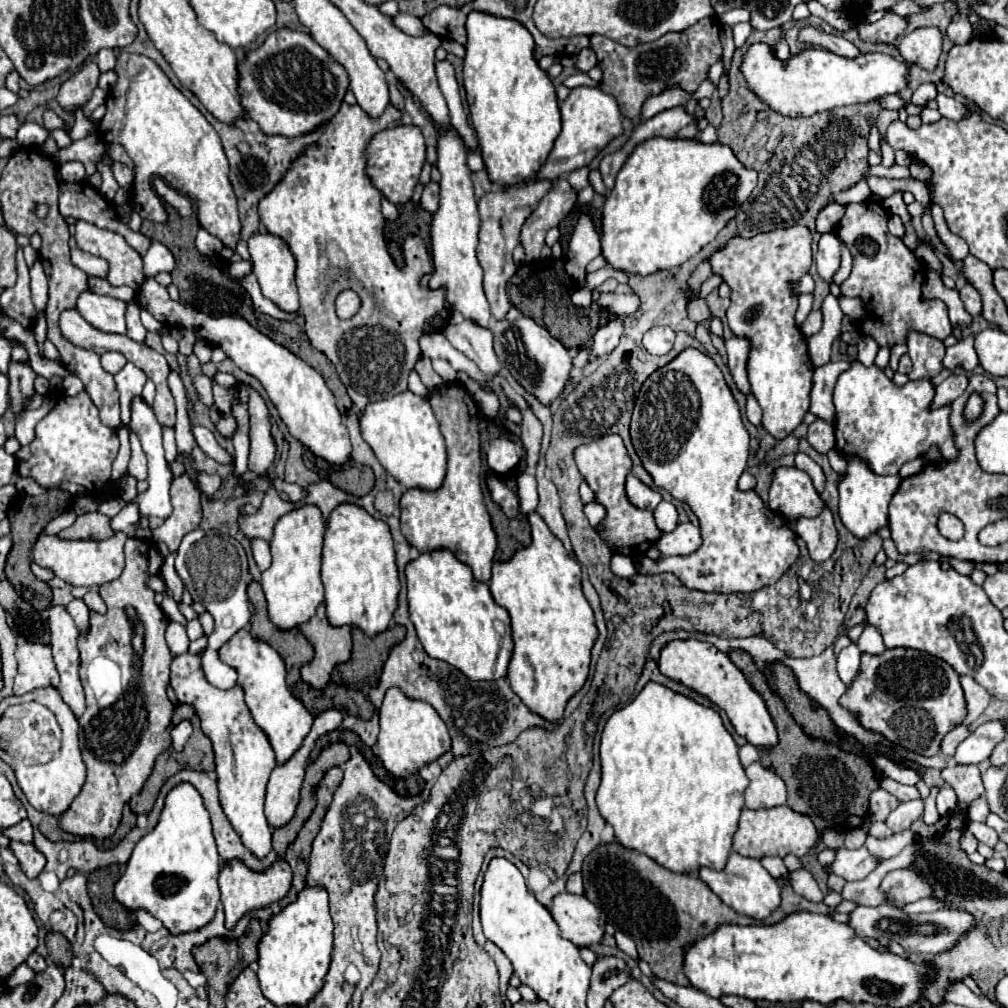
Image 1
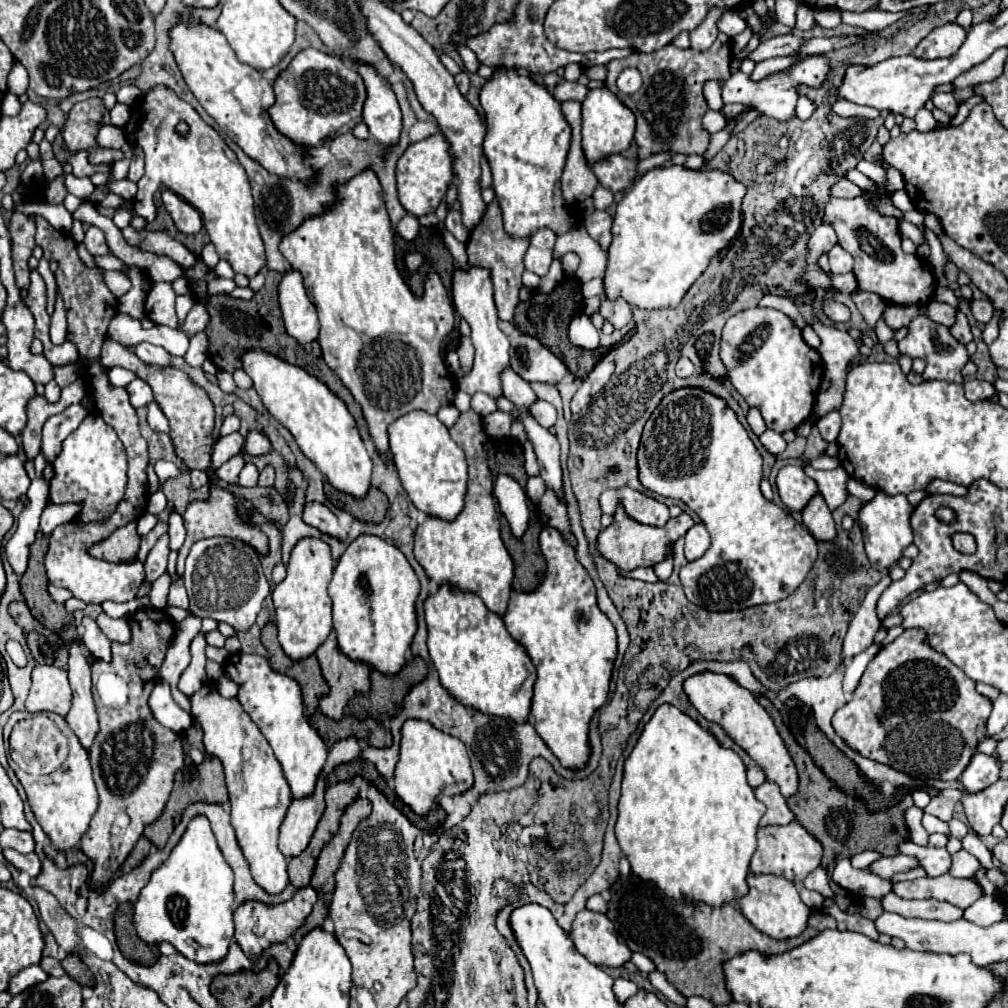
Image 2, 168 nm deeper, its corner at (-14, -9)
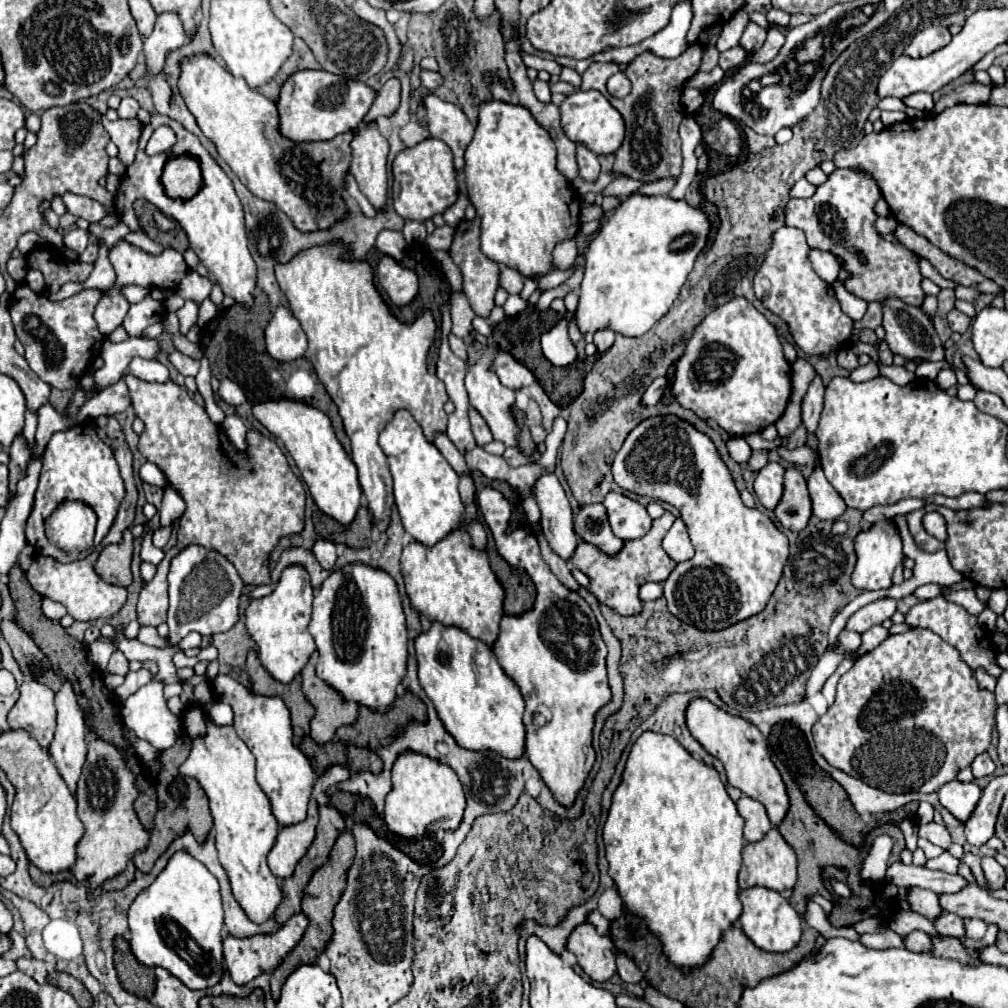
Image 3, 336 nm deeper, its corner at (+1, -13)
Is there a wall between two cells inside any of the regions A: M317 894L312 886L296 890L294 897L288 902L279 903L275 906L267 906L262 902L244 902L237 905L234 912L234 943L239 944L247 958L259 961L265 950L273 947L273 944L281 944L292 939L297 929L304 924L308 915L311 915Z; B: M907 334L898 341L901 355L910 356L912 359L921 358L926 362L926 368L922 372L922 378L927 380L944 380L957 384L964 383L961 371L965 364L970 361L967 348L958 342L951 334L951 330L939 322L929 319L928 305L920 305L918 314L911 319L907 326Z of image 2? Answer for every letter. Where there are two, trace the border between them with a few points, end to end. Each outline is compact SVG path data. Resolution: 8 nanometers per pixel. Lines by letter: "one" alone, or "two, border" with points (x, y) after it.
A: one
B: one

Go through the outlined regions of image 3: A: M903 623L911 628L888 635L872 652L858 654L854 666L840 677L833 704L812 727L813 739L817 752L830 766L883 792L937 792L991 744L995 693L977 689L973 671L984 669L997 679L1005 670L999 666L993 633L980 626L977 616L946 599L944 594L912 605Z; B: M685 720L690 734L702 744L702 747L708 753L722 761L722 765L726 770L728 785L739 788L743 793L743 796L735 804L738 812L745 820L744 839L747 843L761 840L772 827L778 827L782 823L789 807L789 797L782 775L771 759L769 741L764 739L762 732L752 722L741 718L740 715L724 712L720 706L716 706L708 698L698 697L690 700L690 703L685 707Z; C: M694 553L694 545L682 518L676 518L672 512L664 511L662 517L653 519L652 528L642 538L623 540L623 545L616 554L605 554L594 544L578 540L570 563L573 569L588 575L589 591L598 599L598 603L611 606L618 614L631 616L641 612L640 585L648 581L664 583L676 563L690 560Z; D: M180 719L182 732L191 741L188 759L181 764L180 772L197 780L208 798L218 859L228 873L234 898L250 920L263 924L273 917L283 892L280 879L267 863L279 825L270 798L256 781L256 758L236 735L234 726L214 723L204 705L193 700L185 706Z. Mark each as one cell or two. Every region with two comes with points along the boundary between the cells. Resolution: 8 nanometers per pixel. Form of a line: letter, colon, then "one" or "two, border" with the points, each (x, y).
A: two, border (911, 627), (923, 627), (937, 633), (956, 650), (959, 657), (972, 671)
B: two, border (743, 795), (750, 795), (763, 805), (767, 818), (773, 826)
C: two, border (676, 518), (664, 534), (661, 546), (677, 562)
D: one

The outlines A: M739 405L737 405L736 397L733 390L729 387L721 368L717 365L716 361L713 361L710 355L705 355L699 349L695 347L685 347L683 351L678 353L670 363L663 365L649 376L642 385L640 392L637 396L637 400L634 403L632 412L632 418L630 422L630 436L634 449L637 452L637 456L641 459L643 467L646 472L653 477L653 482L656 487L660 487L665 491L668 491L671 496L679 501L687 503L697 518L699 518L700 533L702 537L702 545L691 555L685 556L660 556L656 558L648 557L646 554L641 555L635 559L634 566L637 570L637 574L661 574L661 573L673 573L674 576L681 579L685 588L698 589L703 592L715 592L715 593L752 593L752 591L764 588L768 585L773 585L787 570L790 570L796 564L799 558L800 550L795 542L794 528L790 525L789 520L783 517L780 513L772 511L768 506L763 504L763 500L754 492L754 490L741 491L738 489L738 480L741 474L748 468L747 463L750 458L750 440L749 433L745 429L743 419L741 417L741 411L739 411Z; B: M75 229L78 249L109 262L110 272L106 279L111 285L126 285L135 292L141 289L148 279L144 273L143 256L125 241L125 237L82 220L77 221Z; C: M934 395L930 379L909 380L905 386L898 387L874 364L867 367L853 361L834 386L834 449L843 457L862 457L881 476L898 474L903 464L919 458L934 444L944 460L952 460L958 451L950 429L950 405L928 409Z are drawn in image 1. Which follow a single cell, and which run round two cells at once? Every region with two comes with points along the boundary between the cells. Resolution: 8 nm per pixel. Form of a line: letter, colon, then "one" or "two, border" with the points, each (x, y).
A: one
B: one
C: one

